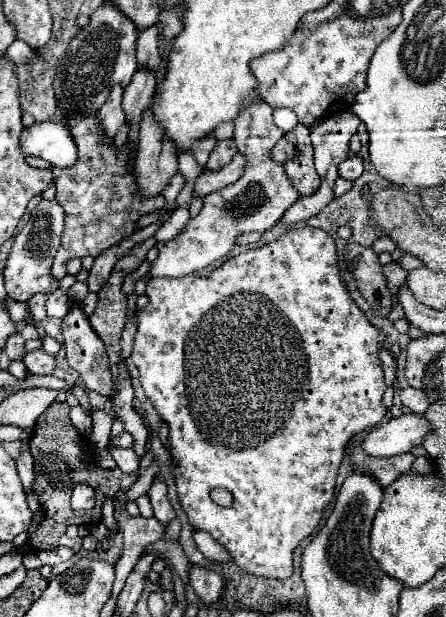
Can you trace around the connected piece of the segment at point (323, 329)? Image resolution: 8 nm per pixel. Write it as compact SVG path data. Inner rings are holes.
M297 227L269 245L227 259L223 265L213 269L209 277L187 275L179 279L151 279L147 283L147 297L149 305L139 317L131 361L139 371L139 383L145 395L169 427L171 475L175 479L177 495L187 521L191 523L193 531L211 533L213 539L233 555L235 563L241 569L293 569L293 549L301 539L313 533L323 517L327 503L333 497L337 469L349 439L365 429L375 427L387 415L387 407L383 405L383 391L387 385L379 363L379 347L383 345L383 335L369 323L365 313L349 297L339 275L333 237L315 227ZM215 487L223 487L233 493L231 507L219 507L211 501L209 491Z

